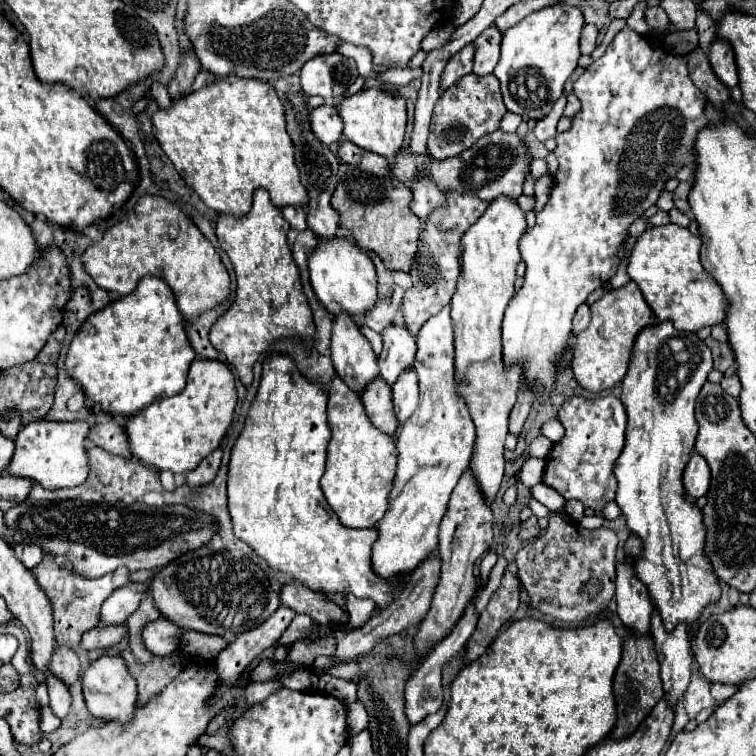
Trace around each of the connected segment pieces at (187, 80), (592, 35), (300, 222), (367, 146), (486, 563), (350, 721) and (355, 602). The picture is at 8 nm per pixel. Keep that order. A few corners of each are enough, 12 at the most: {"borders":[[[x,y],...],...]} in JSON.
{"borders":[[[183,53],[167,87],[173,101],[189,93],[199,73],[197,57]],[[597,27],[581,31],[581,53],[591,55],[597,47]],[[283,207],[285,221],[295,231],[307,229],[303,207]],[[363,89],[337,107],[343,137],[393,159],[405,99]],[[487,553],[479,567],[479,579],[493,569],[499,553]],[[355,701],[347,709],[347,728],[355,736],[368,727],[364,705]],[[347,595],[349,629],[357,629],[375,613],[371,599]]]}

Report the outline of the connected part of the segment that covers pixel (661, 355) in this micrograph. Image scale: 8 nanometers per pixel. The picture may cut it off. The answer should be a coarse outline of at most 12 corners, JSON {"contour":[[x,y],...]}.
{"contour":[[661,321],[621,381],[617,505],[665,629],[721,595],[683,499],[711,349]]}

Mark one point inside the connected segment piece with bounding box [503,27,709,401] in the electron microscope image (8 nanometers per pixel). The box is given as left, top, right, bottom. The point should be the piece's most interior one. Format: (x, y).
(640, 114)

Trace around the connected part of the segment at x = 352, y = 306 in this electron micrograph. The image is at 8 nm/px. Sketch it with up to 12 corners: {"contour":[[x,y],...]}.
{"contour":[[349,239],[309,255],[311,287],[333,315],[377,303],[371,259]]}

